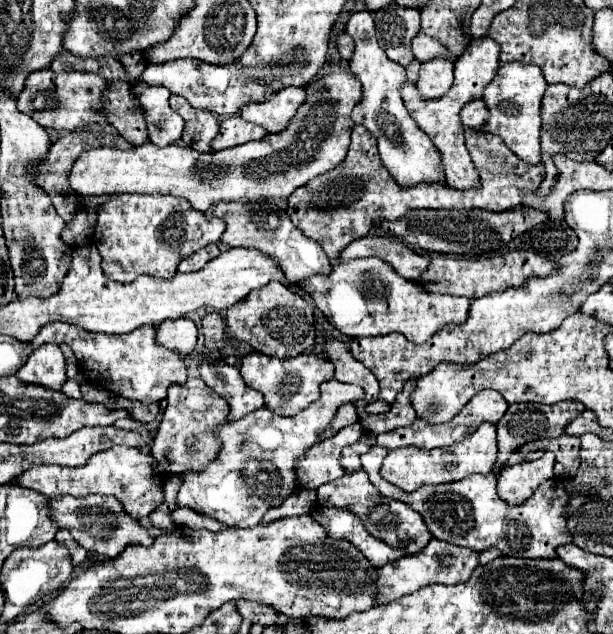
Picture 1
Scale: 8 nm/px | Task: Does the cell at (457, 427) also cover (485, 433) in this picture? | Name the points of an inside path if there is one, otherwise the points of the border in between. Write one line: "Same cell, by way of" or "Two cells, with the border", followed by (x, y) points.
Two cells, with the border (424, 449), (441, 448), (452, 445), (457, 441), (462, 441), (469, 433), (473, 432), (473, 429), (478, 428), (482, 422), (488, 421), (495, 425)

